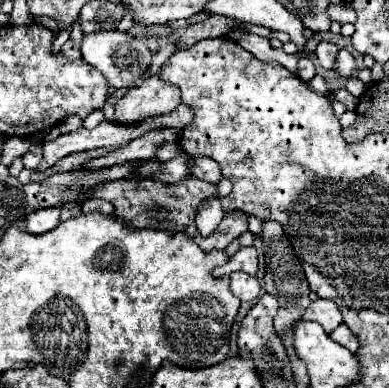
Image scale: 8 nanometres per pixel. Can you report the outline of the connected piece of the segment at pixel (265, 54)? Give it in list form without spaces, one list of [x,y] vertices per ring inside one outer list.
[[[249,35],[247,39],[237,41],[245,51],[253,53],[257,59],[261,59],[263,63],[277,63],[283,65],[285,69],[289,69],[291,73],[297,73],[297,55],[287,55],[283,49],[273,49],[269,45],[267,37],[259,37],[259,35]]]

